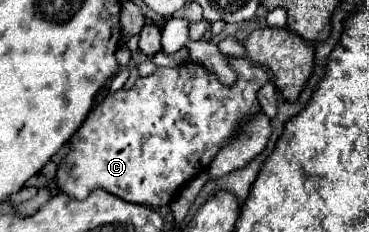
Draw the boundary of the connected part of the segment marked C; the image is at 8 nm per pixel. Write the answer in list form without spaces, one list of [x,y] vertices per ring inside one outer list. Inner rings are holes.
[[[230,58],[238,80],[234,86],[222,86],[216,76],[198,64],[182,64],[178,68],[158,68],[148,78],[138,78],[132,88],[108,94],[86,118],[82,128],[70,138],[70,152],[60,162],[56,186],[70,198],[84,200],[92,190],[102,188],[132,204],[160,208],[202,170],[206,170],[218,150],[238,130],[240,122],[260,110],[256,92],[268,82],[268,70],[254,66],[248,58]]]

